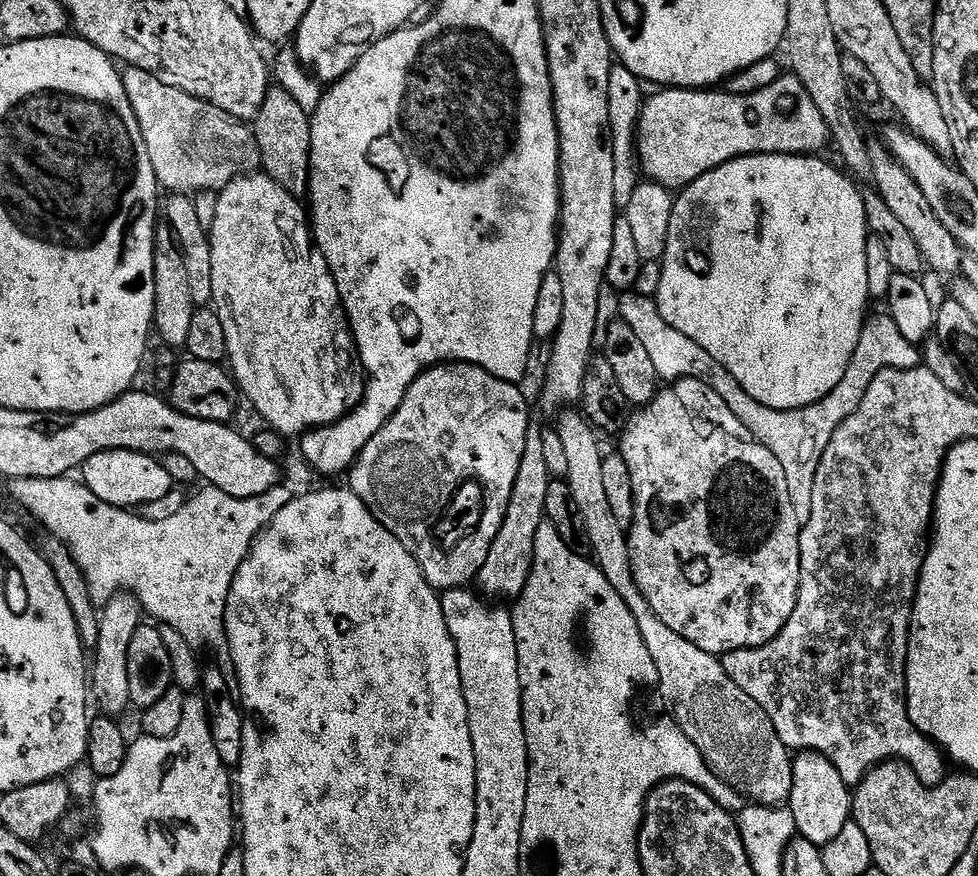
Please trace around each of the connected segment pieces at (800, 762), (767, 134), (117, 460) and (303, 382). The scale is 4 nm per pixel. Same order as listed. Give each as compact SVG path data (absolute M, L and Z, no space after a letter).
M804 752L795 757L788 808L795 818L797 833L801 839L821 848L832 843L851 821L853 799L851 787L842 780L837 768L825 756Z
M783 74L768 89L758 90L757 93L746 93L744 96L735 96L727 90L697 90L694 88L670 88L665 87L663 90L656 92L647 97L644 102L644 109L640 112L640 126L638 129L638 149L640 157L640 167L643 175L651 183L661 184L669 190L683 190L688 185L694 183L702 174L714 170L723 164L729 164L731 160L737 160L739 156L761 156L762 154L782 154L783 156L802 156L805 154L823 153L823 148L830 144L829 130L826 122L822 118L822 113L814 104L814 99L810 98L806 86L802 84L799 78L793 74Z
M110 450L94 454L94 458L84 463L82 482L90 491L98 494L102 502L110 502L110 506L129 510L136 510L145 504L166 498L174 489L170 474L155 455L130 450Z
M253 174L251 176L240 176L234 182L225 187L218 195L217 198L217 214L214 217L214 224L210 231L211 243L212 243L212 255L211 255L211 269L213 270L213 296L211 303L214 305L214 311L218 314L218 318L222 322L222 330L226 330L226 346L228 347L228 359L227 363L232 364L230 367L231 375L234 377L236 387L250 403L256 407L256 412L265 420L264 424L269 429L275 432L279 432L285 438L291 438L291 436L300 436L311 433L313 430L323 429L325 426L331 426L333 424L339 424L345 419L355 408L359 408L361 400L364 398L364 389L366 387L366 369L358 355L356 348L356 338L352 335L352 326L348 322L348 313L344 310L344 303L340 301L340 291L336 285L336 279L334 274L330 270L330 266L326 262L326 258L320 253L319 247L314 246L314 229L310 223L309 213L306 211L299 199L295 196L291 196L286 190L282 190L282 186L278 186L278 182L274 182L266 174Z

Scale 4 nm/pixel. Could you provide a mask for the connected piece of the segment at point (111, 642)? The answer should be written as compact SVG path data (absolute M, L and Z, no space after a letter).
M121 594L113 598L113 600L107 601L103 605L102 611L100 612L100 641L94 645L94 652L96 652L96 664L94 660L94 667L90 672L90 688L93 693L96 692L100 695L100 700L104 703L103 711L108 714L117 714L116 712L129 711L130 705L132 703L132 698L130 696L130 674L128 673L128 655L130 654L130 640L134 638L134 634L139 630L142 623L142 609L140 604L137 602L136 597L131 594Z

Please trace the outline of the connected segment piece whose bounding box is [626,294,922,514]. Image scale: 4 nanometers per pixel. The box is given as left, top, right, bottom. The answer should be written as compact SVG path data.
M632 294L627 297L629 300L626 319L634 330L634 334L638 334L638 338L650 353L657 377L661 381L668 380L664 382L700 380L713 388L722 398L722 402L726 402L726 406L730 406L734 418L738 418L738 422L742 422L742 426L746 426L746 430L750 430L752 439L758 441L762 446L766 446L766 450L770 450L770 454L774 454L774 458L778 458L778 462L782 462L782 470L786 470L786 482L790 486L790 498L796 509L804 514L812 510L814 482L826 446L830 446L830 442L836 431L842 426L842 422L846 422L856 413L858 406L864 400L866 390L874 382L877 374L887 368L918 368L922 364L921 349L917 345L906 342L906 338L902 338L902 330L898 330L898 326L894 326L891 316L881 314L881 316L874 317L875 315L873 315L865 323L854 352L854 358L850 362L842 382L838 382L838 386L829 396L822 398L817 404L811 404L798 410L789 412L774 410L762 406L762 402L750 398L750 394L746 394L746 390L742 390L742 386L738 386L735 378L721 364L714 362L714 358L710 358L710 354L706 354L706 350L702 350L702 346L698 346L698 342L690 342L690 338L686 338L686 334L678 334L678 330L674 326L666 323L662 314L657 310L656 301L651 295L638 295Z

